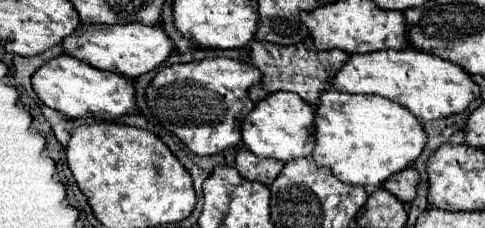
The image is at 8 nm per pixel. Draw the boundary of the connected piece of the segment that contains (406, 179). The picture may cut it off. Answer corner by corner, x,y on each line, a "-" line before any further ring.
405,168
403,172
391,176
383,188
395,194
403,202
411,202
417,196
417,186
419,186
419,172
415,168

